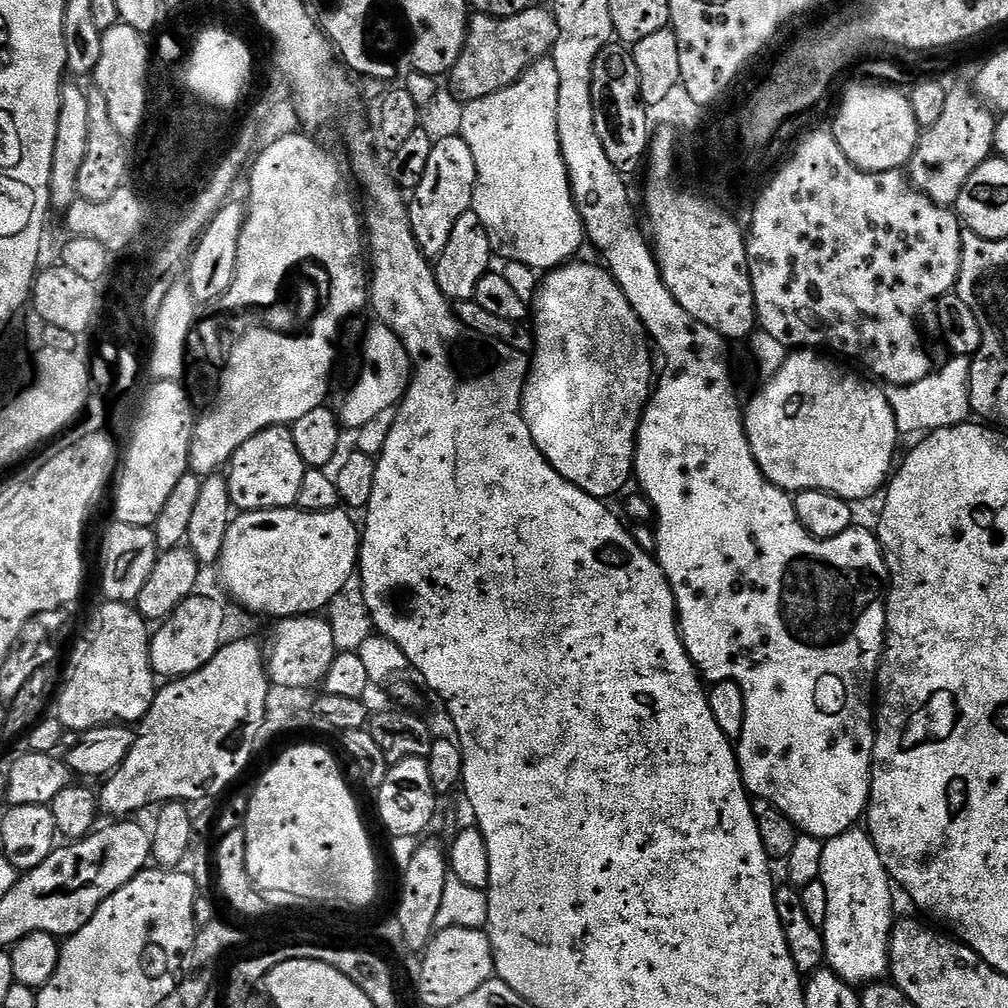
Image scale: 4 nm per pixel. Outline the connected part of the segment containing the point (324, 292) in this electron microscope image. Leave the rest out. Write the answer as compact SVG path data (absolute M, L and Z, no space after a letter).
M320 259L298 260L291 268L285 269L272 300L248 304L242 309L242 317L244 316L242 331L269 332L272 330L282 337L299 335L303 324L314 320L317 313L323 314L331 307L331 294L331 277L328 276L328 269L320 264Z

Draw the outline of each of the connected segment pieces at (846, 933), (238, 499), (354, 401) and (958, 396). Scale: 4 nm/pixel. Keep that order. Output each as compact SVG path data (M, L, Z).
M859 827L850 828L847 832L824 841L822 850L822 886L826 886L826 922L822 929L824 934L824 959L827 967L839 974L847 984L867 986L880 981L889 975L888 945L892 942L892 891L894 885L884 868L882 858L874 846L872 837Z
M291 427L267 428L242 442L226 468L233 509L257 512L271 508L290 508L296 504L306 465L298 446L294 446Z
M395 338L388 340L368 340L364 344L364 357L360 360L360 373L356 381L344 392L340 400L338 415L345 429L355 430L366 426L370 418L382 414L387 408L399 405L410 383L410 361L403 342Z
M952 356L944 365L937 367L926 378L913 384L901 384L888 392L888 401L894 410L896 429L902 434L920 432L927 434L939 428L949 428L965 423L973 415L970 402L968 375L973 361L967 356Z

